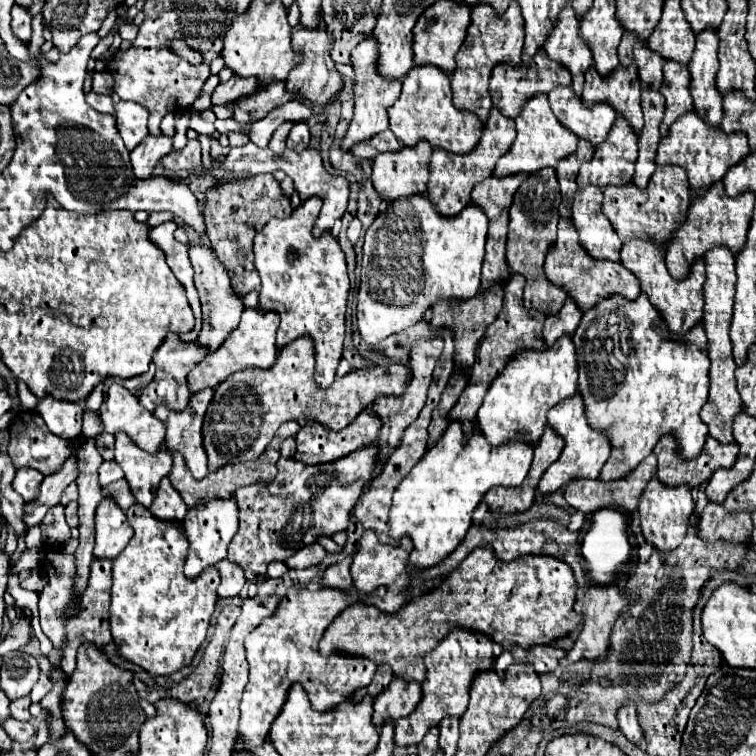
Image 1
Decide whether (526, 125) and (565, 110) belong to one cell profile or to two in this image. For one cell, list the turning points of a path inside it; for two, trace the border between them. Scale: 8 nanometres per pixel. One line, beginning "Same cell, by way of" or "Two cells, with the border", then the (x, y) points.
Two cells, with the border (548, 94), (551, 109), (557, 116), (557, 119), (567, 129), (573, 130), (573, 133), (576, 133), (579, 138)

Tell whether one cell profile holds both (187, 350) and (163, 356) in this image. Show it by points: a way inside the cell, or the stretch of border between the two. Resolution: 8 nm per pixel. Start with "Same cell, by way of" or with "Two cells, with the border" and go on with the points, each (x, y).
Same cell, by way of (176, 357)

